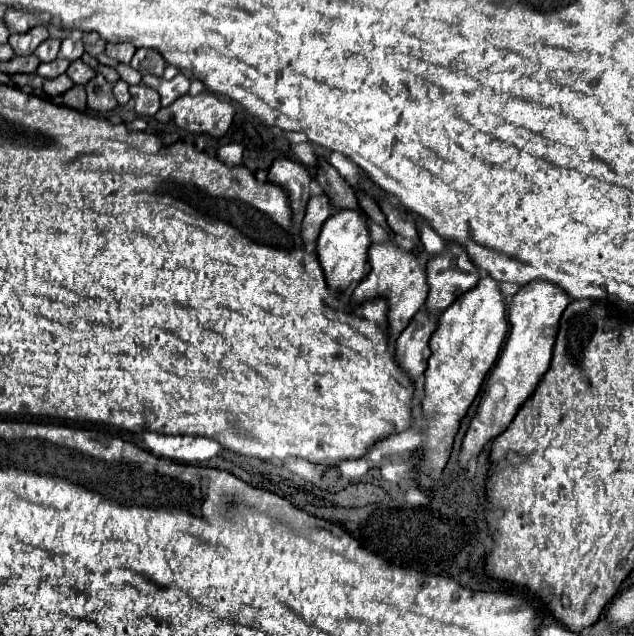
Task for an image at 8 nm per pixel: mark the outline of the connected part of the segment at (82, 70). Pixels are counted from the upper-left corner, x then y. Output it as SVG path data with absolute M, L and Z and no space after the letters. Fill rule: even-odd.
M74 60L72 64L70 64L70 68L68 68L68 72L66 72L70 78L72 78L72 82L74 84L86 84L90 78L94 78L94 70L90 68L90 66L86 66L82 60Z

